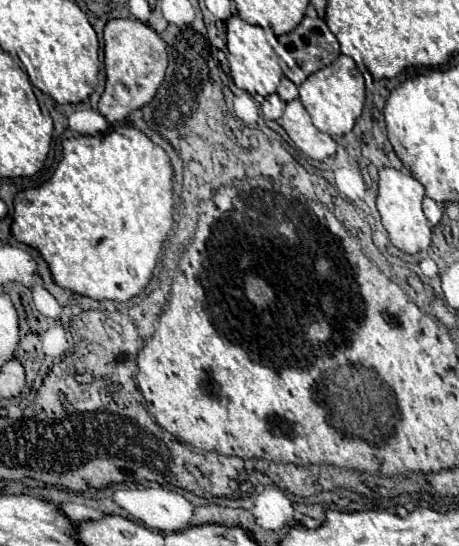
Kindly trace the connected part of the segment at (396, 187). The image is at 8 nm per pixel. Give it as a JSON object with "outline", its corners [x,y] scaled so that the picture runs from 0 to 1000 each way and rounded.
{"outline":[[[837,308],[824,315],[824,366],[819,366],[819,374],[824,374],[828,403],[850,432],[850,443],[871,462],[906,465],[906,462],[932,458],[932,451],[937,451],[941,414],[919,385],[924,359],[928,359],[928,348],[902,322],[876,319],[871,311],[858,311],[858,308]]]}

